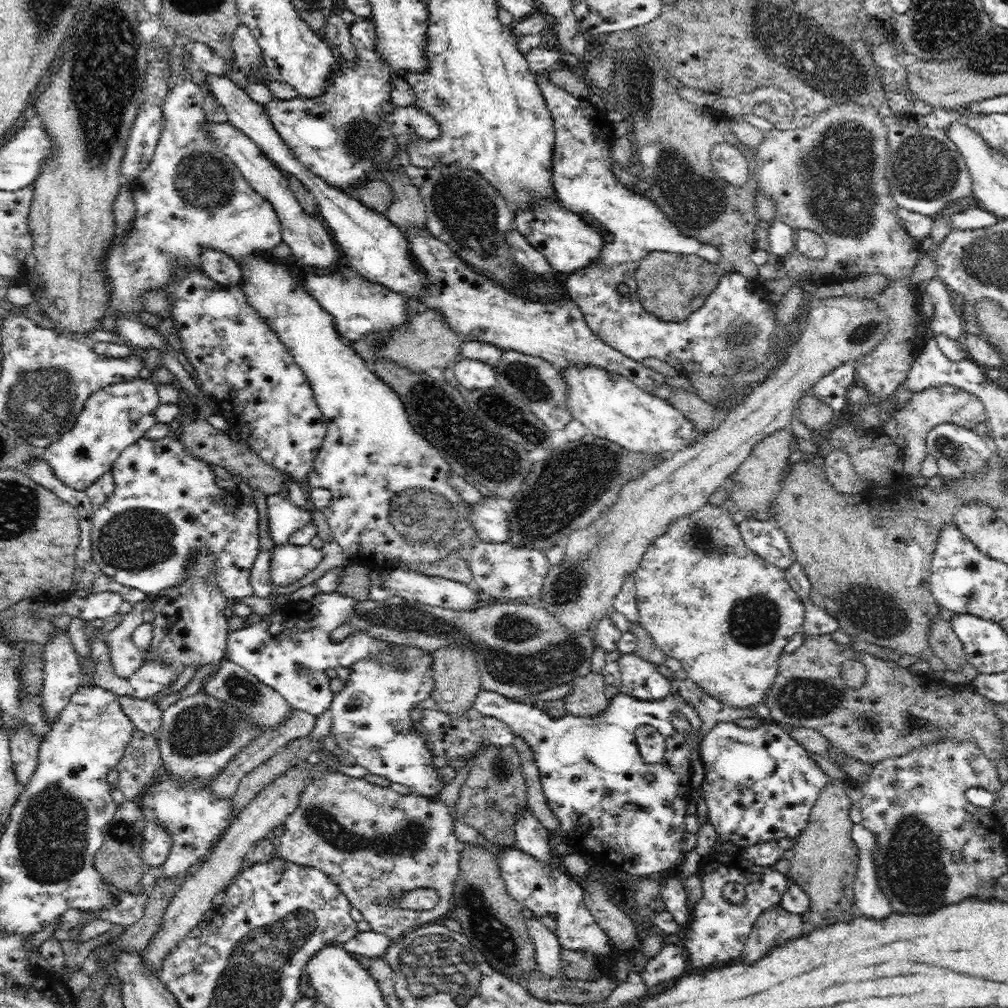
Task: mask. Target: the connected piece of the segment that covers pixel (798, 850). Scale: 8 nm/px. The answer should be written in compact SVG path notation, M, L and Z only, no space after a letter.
M831 780L822 790L811 809L811 816L804 831L793 840L793 858L787 875L809 896L810 908L802 914L803 923L810 922L816 928L834 924L838 920L852 920L855 892L853 891L858 870L858 846L852 841L855 826L849 816L853 802L848 798L851 784L846 780Z

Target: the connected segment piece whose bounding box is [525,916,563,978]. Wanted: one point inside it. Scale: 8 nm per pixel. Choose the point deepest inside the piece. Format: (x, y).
(547, 947)

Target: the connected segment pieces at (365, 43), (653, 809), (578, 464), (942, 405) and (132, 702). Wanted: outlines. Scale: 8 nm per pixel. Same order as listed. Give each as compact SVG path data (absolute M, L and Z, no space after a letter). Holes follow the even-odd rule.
M370 18L352 23L349 30L351 42L358 54L357 61L355 63L350 63L345 59L340 61L320 98L305 98L304 96L292 100L273 98L272 101L268 101L268 104L264 104L272 125L296 158L309 171L345 192L348 188L356 186L358 182L375 177L376 170L382 164L395 163L396 152L398 152L396 137L392 133L390 123L386 122L382 116L382 106L391 101L392 80L399 74L380 59L376 51L376 27Z
M482 691L478 694L473 707L482 715L505 722L512 732L515 732L516 737L520 736L532 747L545 800L560 820L564 843L572 847L573 853L605 870L628 872L634 879L658 877L662 870L680 864L680 856L683 854L680 844L687 832L686 807L693 801L694 788L690 772L688 737L674 729L670 714L675 711L684 714L691 723L692 731L697 733L701 718L697 710L687 704L679 694L668 694L662 700L642 700L619 692L610 699L608 708L604 708L604 712L600 712L598 716L574 716L567 713L563 717L552 718L536 705L516 702L492 691ZM639 725L653 726L664 735L666 750L662 761L653 765L644 762L635 739L635 730ZM648 773L652 773L654 777L652 782L646 781Z
M591 434L568 442L566 448L550 450L550 456L544 462L536 462L536 466L528 474L524 486L511 500L514 508L507 512L508 543L544 551L551 546L563 545L572 531L588 527L607 508L616 504L621 486L655 467L662 462L663 458L662 452L658 452L658 454L635 453L622 448L619 444L612 443L610 440Z
M944 384L926 388L920 392L913 393L912 397L904 407L899 407L893 413L892 418L897 422L898 435L904 437L906 445L903 451L903 472L909 478L918 477L921 472L921 464L929 453L926 445L928 434L938 425L950 422L968 429L974 429L979 422L986 423L987 410L980 399L962 388Z
M116 696L120 701L120 707L128 715L134 727L151 734L154 738L160 738L160 728L162 728L162 712L158 705L152 700L134 698L133 696Z

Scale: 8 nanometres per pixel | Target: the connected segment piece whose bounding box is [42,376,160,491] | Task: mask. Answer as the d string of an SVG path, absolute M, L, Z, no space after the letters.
M141 376L128 382L119 382L101 388L98 392L91 394L84 401L82 412L76 419L76 424L70 432L66 432L56 442L50 444L43 452L42 457L48 461L54 475L60 479L64 485L76 490L86 490L99 476L105 472L110 472L112 464L120 456L120 452L128 446L136 443L136 440L145 437L146 432L158 423L156 419L156 408L160 404L160 397L156 392L157 384L152 379L142 379Z

